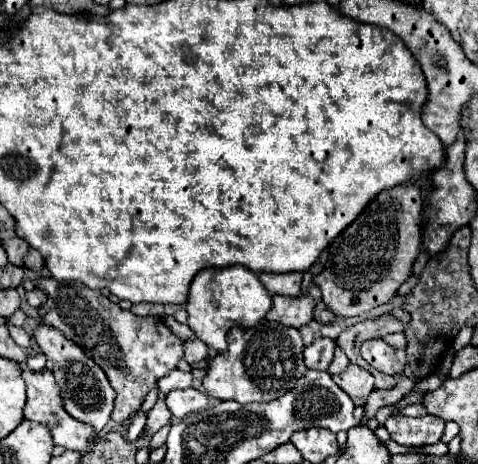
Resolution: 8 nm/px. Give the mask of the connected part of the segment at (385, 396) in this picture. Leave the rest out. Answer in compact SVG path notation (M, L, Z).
M400 380L400 384L396 384L392 390L374 390L374 392L368 396L368 400L366 400L364 420L374 418L374 414L378 412L378 408L396 406L412 388L414 388L414 384L406 384L404 380Z

